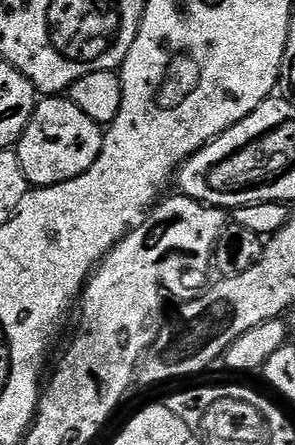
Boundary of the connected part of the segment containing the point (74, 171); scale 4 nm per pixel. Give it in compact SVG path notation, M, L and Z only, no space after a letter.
M46 95L34 106L34 114L18 140L18 162L31 186L59 185L76 179L96 163L102 150L103 126L98 125L66 95Z

